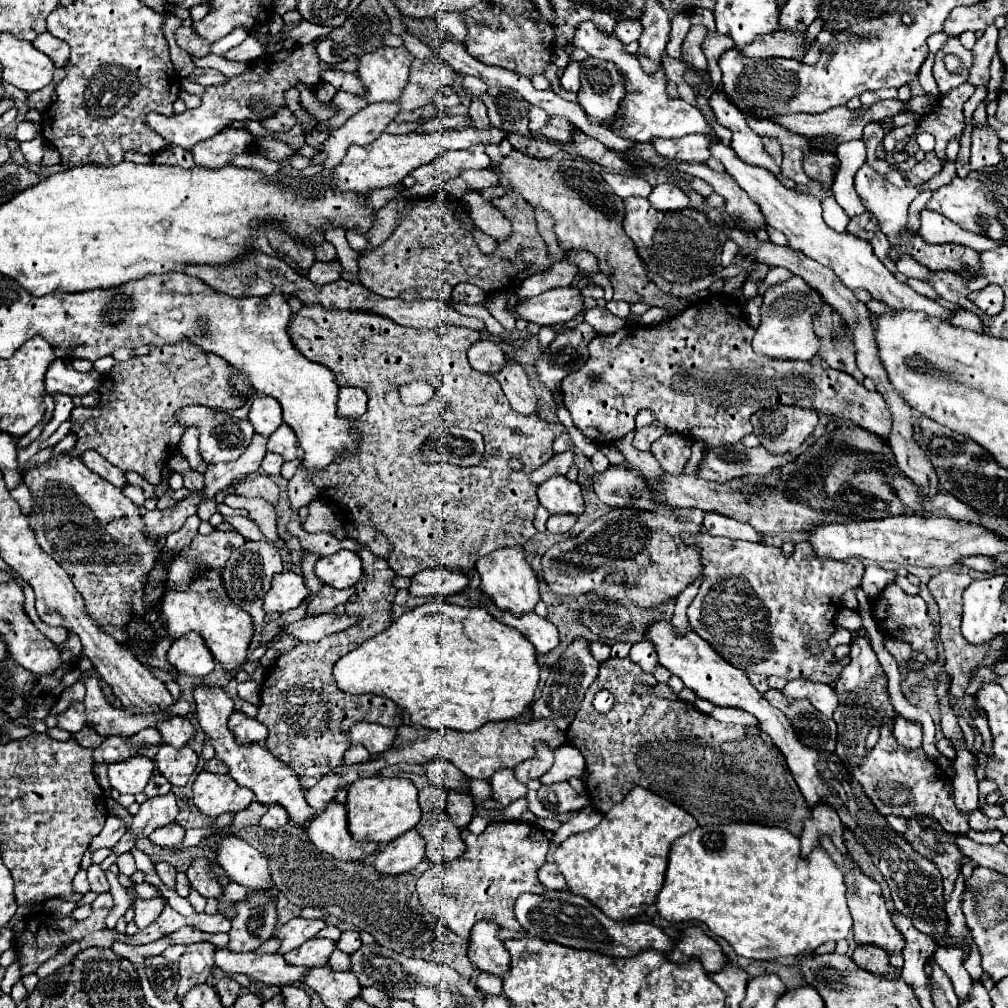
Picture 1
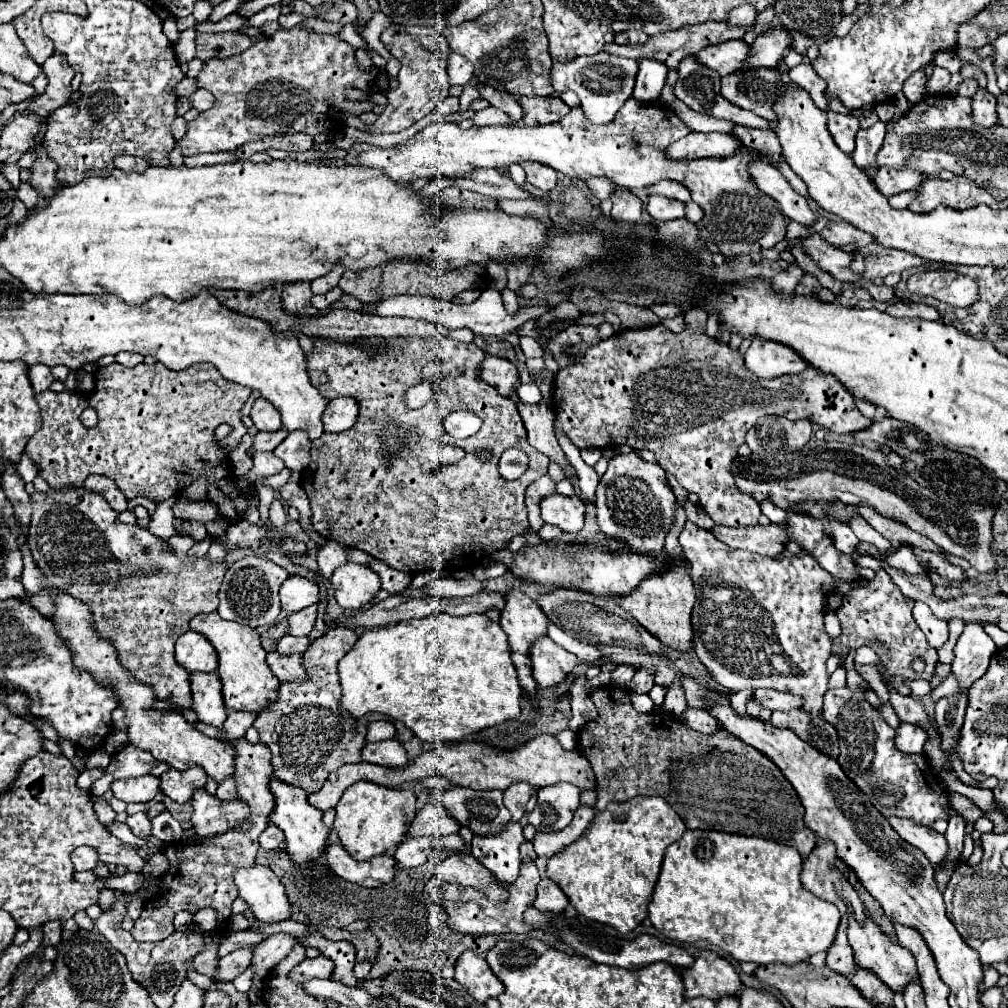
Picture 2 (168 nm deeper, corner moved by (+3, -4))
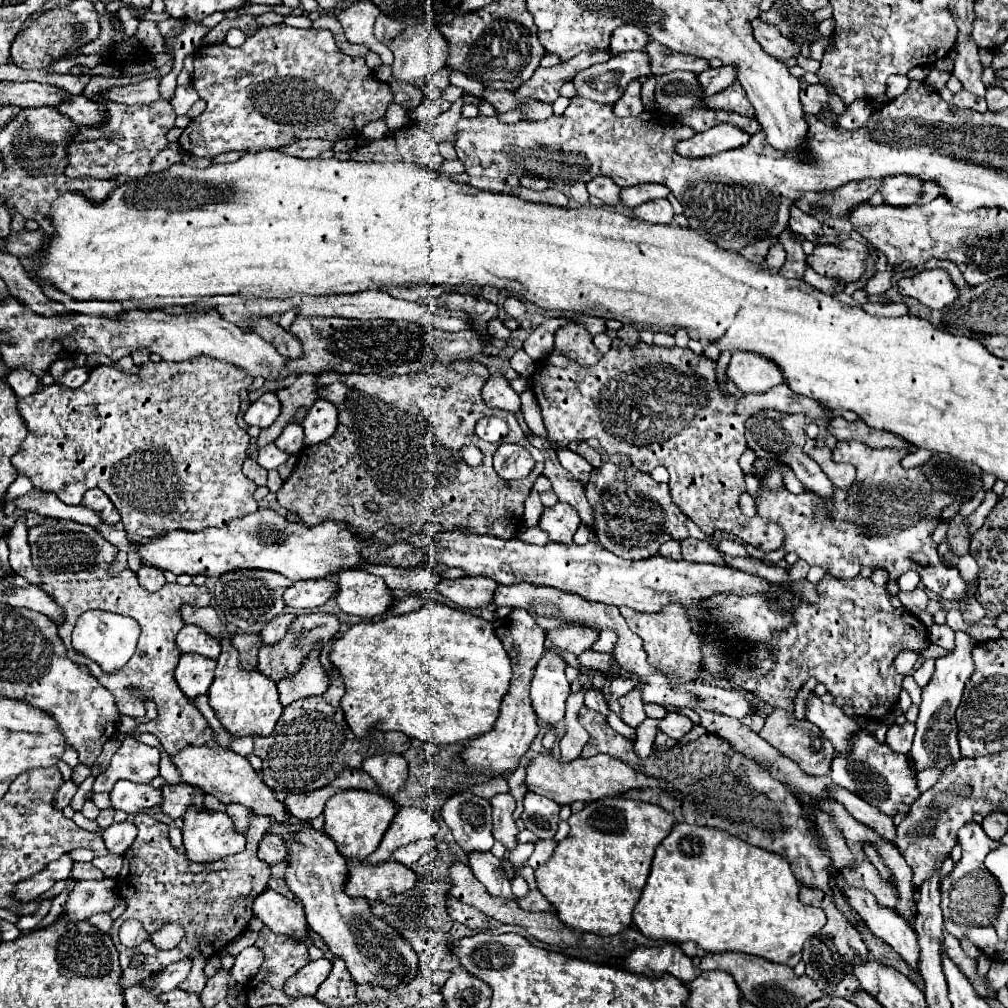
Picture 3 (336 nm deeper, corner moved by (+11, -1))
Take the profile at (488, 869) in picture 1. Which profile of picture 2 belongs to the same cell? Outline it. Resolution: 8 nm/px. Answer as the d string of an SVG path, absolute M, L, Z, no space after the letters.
M535 861L531 863L523 863L519 877L511 883L511 885L501 885L501 881L497 877L493 877L493 881L501 887L507 889L509 897L503 903L491 903L487 901L487 897L483 897L483 893L479 893L479 889L471 889L471 887L455 887L455 883L447 883L447 881L439 881L437 877L431 877L425 885L425 895L427 899L439 903L445 911L447 911L447 923L449 929L461 935L473 935L473 937L481 937L481 935L501 935L501 933L513 933L513 935L521 935L521 933L529 933L531 927L527 927L523 923L523 913L527 911L527 907L533 907L535 901L535 887L541 881L539 877L539 869L535 865Z

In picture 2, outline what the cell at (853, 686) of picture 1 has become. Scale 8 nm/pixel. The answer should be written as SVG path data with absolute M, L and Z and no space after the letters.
M845 685L841 689L829 689L823 697L823 719L839 733L839 765L885 817L907 817L929 827L937 819L949 819L949 793L943 785L927 783L929 765L925 757L899 753L895 747L895 729L865 699L867 691L867 687L851 689Z

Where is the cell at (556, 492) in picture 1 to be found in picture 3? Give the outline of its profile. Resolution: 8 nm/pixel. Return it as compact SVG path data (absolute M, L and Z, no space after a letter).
M557 502L553 508L545 508L539 522L539 526L543 526L543 530L549 534L551 542L563 544L573 542L573 534L577 532L579 524L579 514L575 514L575 510L565 502Z

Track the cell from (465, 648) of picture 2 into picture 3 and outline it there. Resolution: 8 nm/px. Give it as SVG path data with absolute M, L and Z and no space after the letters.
M425 604L403 616L389 614L381 620L353 624L335 640L329 662L343 678L345 696L341 698L341 708L355 736L365 738L377 728L381 732L403 732L409 738L431 744L455 744L493 730L501 700L513 678L511 660L495 634L495 626L497 622L487 622L443 604Z

